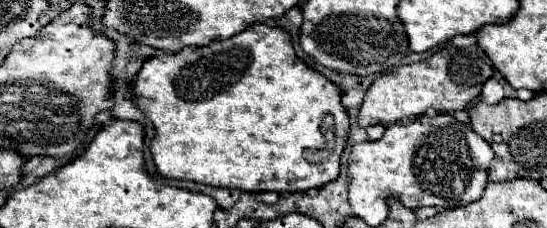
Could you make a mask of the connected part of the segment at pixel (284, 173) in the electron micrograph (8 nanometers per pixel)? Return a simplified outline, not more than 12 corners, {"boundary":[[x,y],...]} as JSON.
{"boundary":[[288,32],[156,54],[134,104],[162,178],[336,180],[342,92]]}

